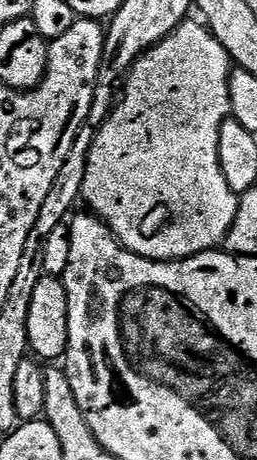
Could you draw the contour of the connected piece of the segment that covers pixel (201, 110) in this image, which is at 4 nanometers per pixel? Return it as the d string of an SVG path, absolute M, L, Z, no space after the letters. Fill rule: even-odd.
M184 21L180 23L172 35L165 37L161 42L146 51L141 59L135 62L126 76L121 87L121 98L116 102L111 116L103 122L102 127L95 132L95 140L91 142L91 151L87 155L87 168L85 169L85 181L83 182L82 202L88 203L90 210L98 215L112 235L123 244L127 250L137 253L146 259L158 259L160 261L174 261L187 259L190 255L200 255L203 251L218 248L224 242L229 229L235 220L239 208L239 195L232 191L231 186L223 177L223 170L219 167L219 125L228 118L231 110L231 98L226 82L221 78L214 79L211 76L211 67L219 67L223 77L230 76L233 64L227 51L218 41L211 36L210 31L202 22Z

